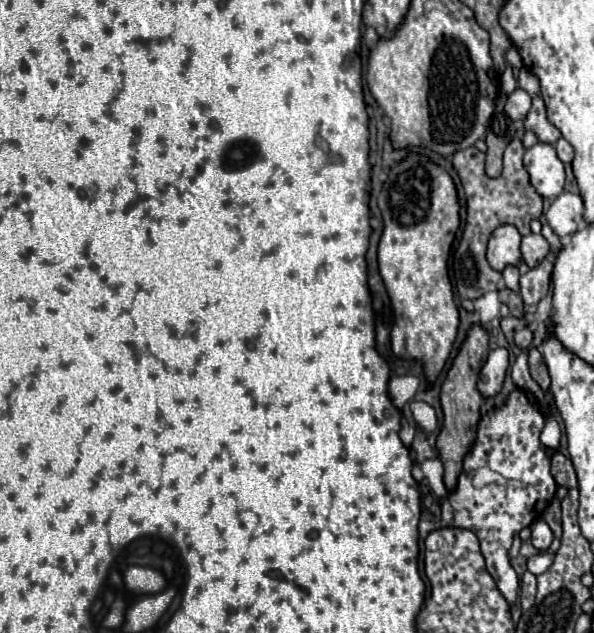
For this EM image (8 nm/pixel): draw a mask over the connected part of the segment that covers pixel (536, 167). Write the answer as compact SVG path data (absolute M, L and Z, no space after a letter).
M533 145L525 151L523 165L529 173L531 185L545 199L555 199L563 191L565 169L553 145Z

